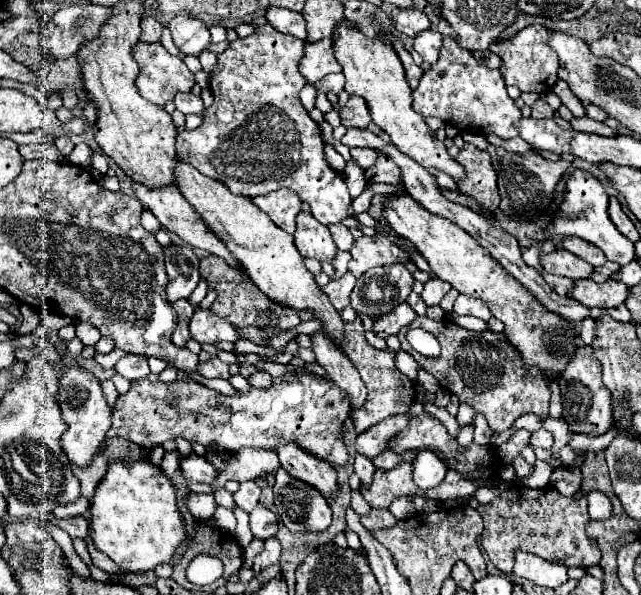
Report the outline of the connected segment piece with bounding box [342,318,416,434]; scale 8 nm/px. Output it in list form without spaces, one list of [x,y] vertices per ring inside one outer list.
[[[356,318],[354,322],[346,324],[344,330],[346,330],[346,340],[342,344],[342,350],[352,360],[352,364],[356,366],[356,370],[360,372],[360,378],[364,380],[364,384],[368,388],[368,396],[366,396],[364,406],[358,412],[350,412],[350,418],[356,424],[356,432],[362,434],[370,426],[378,424],[380,420],[384,420],[388,416],[406,414],[408,408],[412,406],[412,402],[416,400],[416,382],[412,382],[408,376],[404,376],[396,368],[396,364],[394,364],[396,352],[394,350],[376,350],[374,346],[368,344],[368,340],[364,336],[366,330],[362,324],[362,318]]]

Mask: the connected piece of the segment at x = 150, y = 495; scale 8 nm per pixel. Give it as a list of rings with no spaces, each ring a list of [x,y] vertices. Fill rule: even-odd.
[[[148,460],[112,462],[90,502],[90,518],[96,548],[126,572],[148,572],[158,564],[172,562],[186,540],[184,518],[176,504],[176,486],[160,466]]]

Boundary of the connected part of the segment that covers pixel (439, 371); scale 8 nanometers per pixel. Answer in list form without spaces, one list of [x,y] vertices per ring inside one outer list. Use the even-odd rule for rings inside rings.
[[[424,316],[424,318],[416,318],[410,326],[402,328],[402,330],[398,332],[398,338],[400,338],[400,342],[402,342],[402,350],[410,352],[410,354],[418,360],[418,364],[420,364],[426,372],[430,372],[430,374],[438,380],[438,384],[442,384],[442,386],[448,388],[452,394],[456,394],[456,396],[460,398],[460,402],[466,402],[466,404],[470,404],[474,410],[482,412],[482,414],[486,416],[486,420],[488,420],[488,426],[490,426],[494,432],[508,430],[508,428],[514,424],[514,420],[518,420],[520,416],[524,416],[524,414],[528,414],[528,412],[532,412],[532,414],[536,414],[536,416],[540,416],[540,418],[546,418],[546,416],[548,416],[548,402],[550,402],[548,382],[544,380],[544,376],[540,374],[538,368],[532,368],[532,370],[524,368],[524,362],[520,362],[520,352],[516,352],[516,348],[512,348],[510,340],[508,340],[504,334],[496,334],[496,332],[492,332],[492,330],[472,332],[472,330],[466,330],[466,328],[456,326],[452,320],[434,322],[434,320],[426,318],[426,316]],[[410,326],[412,326],[412,328],[424,328],[424,330],[428,330],[430,334],[434,334],[434,336],[438,338],[440,346],[442,346],[442,354],[440,354],[438,358],[426,358],[426,356],[418,354],[418,352],[408,344],[408,340],[406,340],[406,334],[408,334]]]

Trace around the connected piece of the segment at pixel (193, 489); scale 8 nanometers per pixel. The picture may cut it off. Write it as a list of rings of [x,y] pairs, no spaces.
[[[242,448],[236,454],[230,456],[226,470],[218,472],[216,480],[212,484],[197,483],[187,480],[187,488],[191,493],[214,494],[216,490],[224,488],[226,482],[236,480],[236,482],[246,482],[258,478],[262,472],[272,472],[278,470],[280,462],[274,450],[266,448]]]

